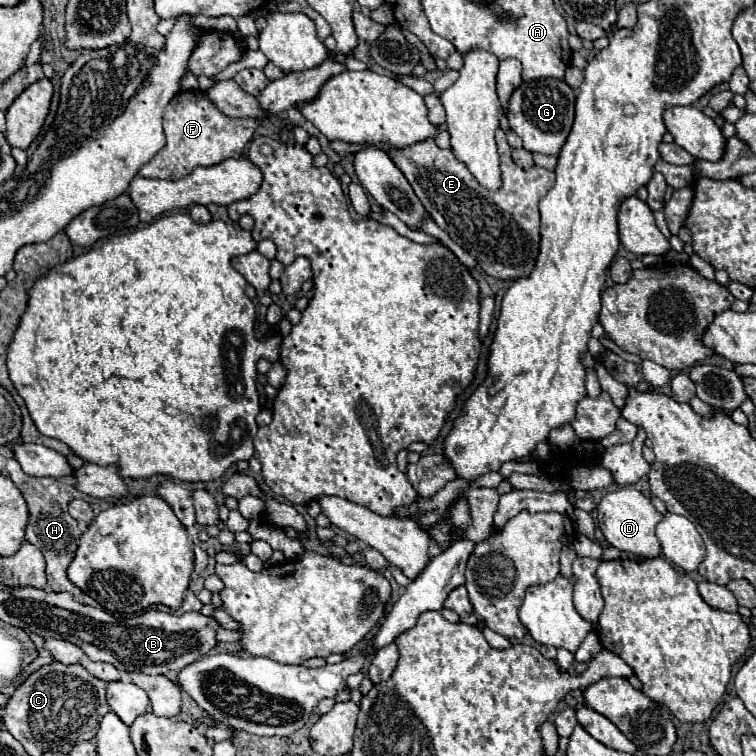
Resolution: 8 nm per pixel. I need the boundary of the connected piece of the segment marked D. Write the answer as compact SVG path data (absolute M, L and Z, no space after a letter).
M619 488L603 496L597 506L597 526L605 534L607 542L617 550L639 554L645 558L655 558L661 554L661 544L655 536L655 526L661 522L661 514L655 510L651 500L635 488Z

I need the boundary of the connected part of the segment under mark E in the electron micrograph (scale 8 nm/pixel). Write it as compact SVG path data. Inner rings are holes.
M501 128L497 130L495 140L499 146L503 178L503 186L495 192L479 186L467 166L461 164L451 150L441 150L433 140L423 140L407 150L391 148L389 154L437 226L441 226L463 250L467 250L489 276L517 280L527 276L535 266L541 240L537 204L555 184L555 174L539 166L529 170L515 166L511 160L511 148Z

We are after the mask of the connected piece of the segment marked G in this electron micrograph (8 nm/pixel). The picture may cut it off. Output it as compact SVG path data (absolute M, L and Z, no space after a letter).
M527 80L523 82L509 100L507 120L511 130L523 140L523 148L529 152L557 156L575 118L575 92L563 80Z

